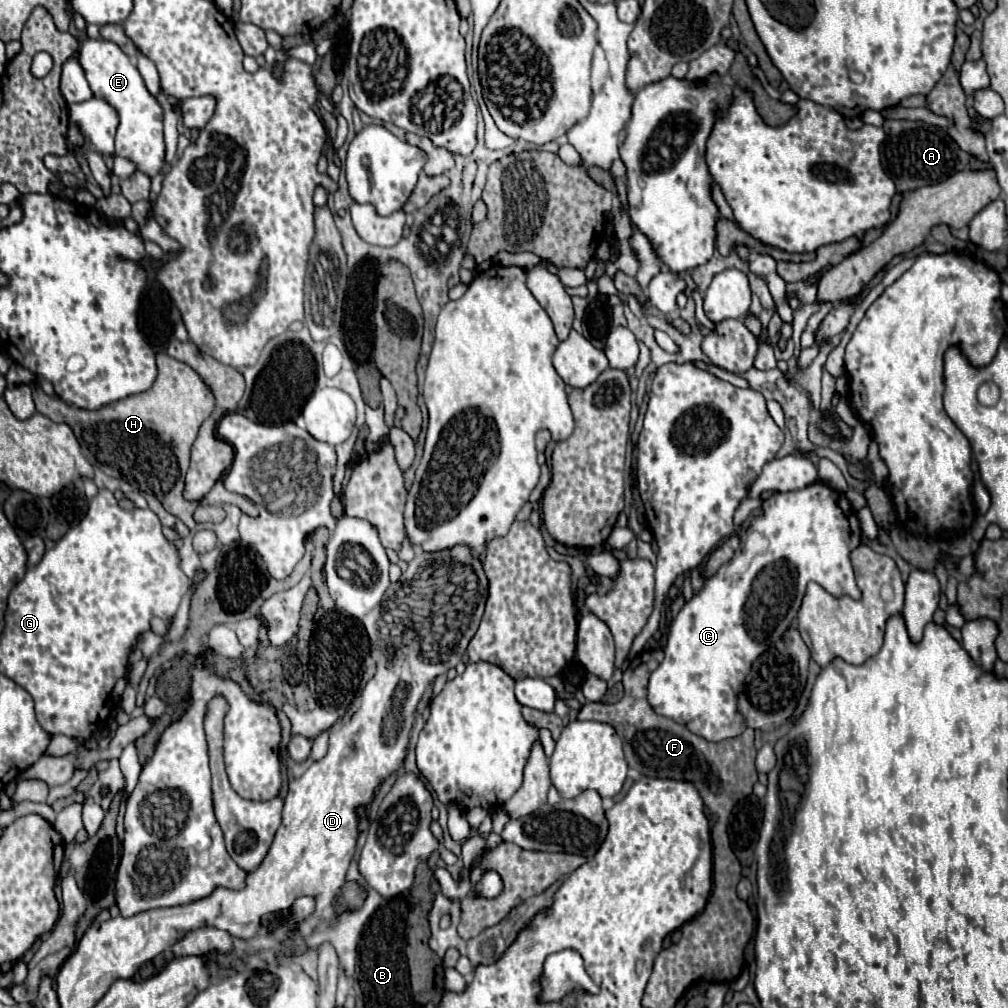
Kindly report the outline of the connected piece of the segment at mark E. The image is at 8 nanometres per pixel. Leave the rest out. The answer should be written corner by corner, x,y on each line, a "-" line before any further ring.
85,39
81,43
79,55
93,95
105,99
119,115
119,127
115,135
115,155
131,159
137,165
137,171
155,177
165,165
163,111
159,101
149,93
137,67
115,43
105,39

